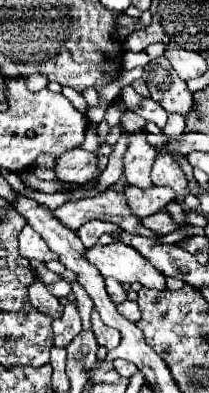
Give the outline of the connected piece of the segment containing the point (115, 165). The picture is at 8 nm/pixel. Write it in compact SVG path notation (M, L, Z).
M123 127L118 142L113 146L113 152L109 155L109 162L106 169L98 177L98 182L92 189L81 189L73 192L72 201L78 201L84 198L91 198L105 191L110 185L116 183L124 172L123 155L126 152L128 136Z

